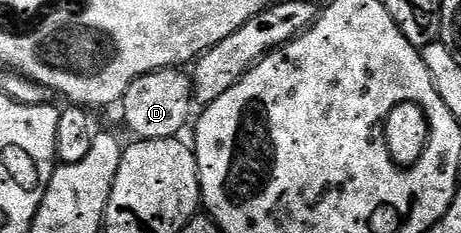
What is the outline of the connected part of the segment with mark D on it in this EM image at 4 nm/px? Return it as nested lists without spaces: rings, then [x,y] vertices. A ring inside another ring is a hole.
[[[181,68],[147,72],[147,76],[139,76],[139,80],[127,88],[125,97],[119,103],[119,110],[125,113],[125,126],[133,133],[134,139],[177,138],[188,122],[190,125],[195,110],[192,77]]]

